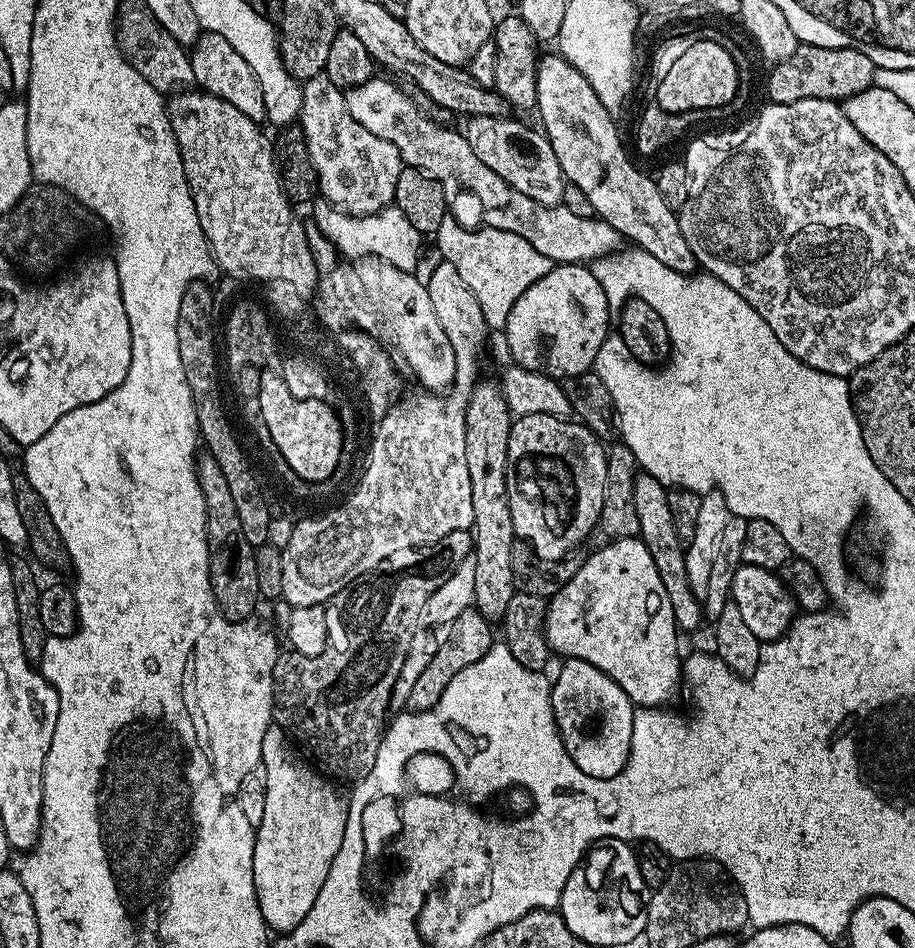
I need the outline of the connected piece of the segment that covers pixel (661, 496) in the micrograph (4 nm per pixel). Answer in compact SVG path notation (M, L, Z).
M641 471L634 482L634 510L638 510L639 540L650 550L650 558L654 558L654 566L658 566L658 574L662 578L662 586L670 598L670 606L674 610L674 622L681 633L692 632L699 624L705 623L704 605L701 597L690 590L690 578L686 578L685 541L682 534L674 526L674 518L670 514L668 501L669 489L658 478L646 471Z

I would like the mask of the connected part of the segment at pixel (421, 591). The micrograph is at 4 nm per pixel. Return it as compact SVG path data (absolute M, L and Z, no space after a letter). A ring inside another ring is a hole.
M428 560L421 568L412 568L409 572L402 573L401 576L380 576L381 574L365 574L359 576L356 580L353 580L352 583L347 584L342 590L338 590L338 594L332 596L332 599L328 601L324 609L324 613L326 614L326 634L328 637L326 638L326 650L322 650L322 654L318 654L317 656L303 656L291 650L284 650L279 653L277 661L274 662L273 670L272 719L288 733L289 737L291 737L329 777L335 778L337 781L364 780L371 772L375 773L377 771L376 759L380 753L380 745L384 739L386 721L389 719L390 709L392 708L392 691L394 690L394 684L400 680L402 662L406 662L406 654L410 650L412 631L416 629L416 623L422 614L422 606L426 606L426 598L430 598L430 594L434 594L434 590L438 590L438 586L442 586L442 582L447 578L448 574L449 569L447 567L439 568L434 561Z

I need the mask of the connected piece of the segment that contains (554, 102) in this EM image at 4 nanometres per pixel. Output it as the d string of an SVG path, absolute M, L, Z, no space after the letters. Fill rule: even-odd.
M537 71L534 112L540 115L539 127L548 137L550 146L554 146L565 181L578 186L578 190L590 198L596 216L614 226L625 241L632 240L628 242L658 258L662 266L670 266L675 272L695 273L698 265L682 234L679 215L666 206L662 194L658 194L655 179L632 165L620 141L620 132L612 121L615 120L613 113L602 106L598 94L594 94L594 86L590 86L582 74L563 71Z

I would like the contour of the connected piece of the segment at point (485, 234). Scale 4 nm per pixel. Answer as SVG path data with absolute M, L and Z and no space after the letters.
M452 214L442 220L434 242L441 257L451 262L463 282L478 298L488 327L494 332L503 331L518 298L554 267L552 260L540 254L526 239L487 226L480 226L478 230L466 230Z

